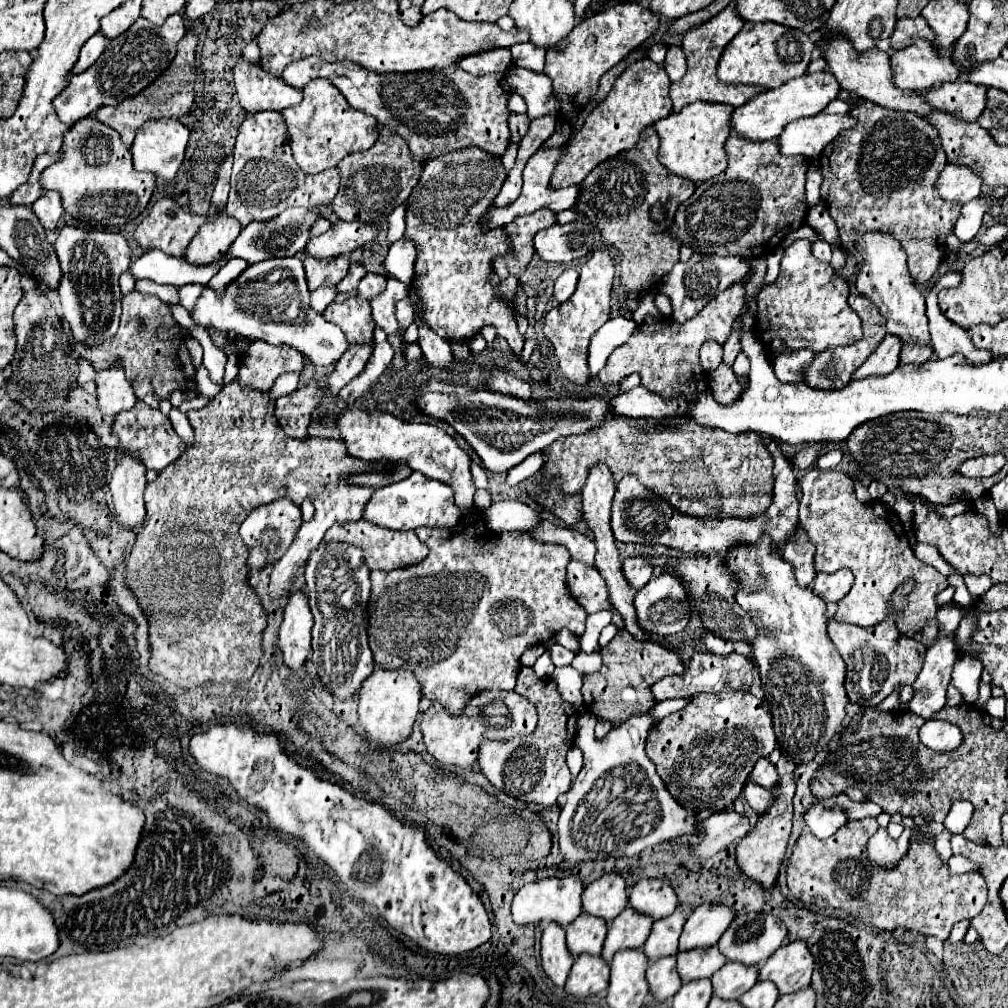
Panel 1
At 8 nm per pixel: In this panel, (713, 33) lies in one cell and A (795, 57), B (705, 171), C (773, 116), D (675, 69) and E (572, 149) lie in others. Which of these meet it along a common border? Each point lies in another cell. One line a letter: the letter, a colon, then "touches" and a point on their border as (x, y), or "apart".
A: touches (719, 60)
B: touches (705, 101)
C: touches (750, 98)
D: touches (686, 64)
E: touches (670, 97)

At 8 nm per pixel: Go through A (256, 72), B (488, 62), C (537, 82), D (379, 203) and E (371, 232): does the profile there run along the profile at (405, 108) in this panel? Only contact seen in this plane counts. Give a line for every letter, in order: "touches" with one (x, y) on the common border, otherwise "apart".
A: touches (290, 84)
B: touches (478, 75)
C: touches (507, 83)
D: touches (403, 139)
E: apart

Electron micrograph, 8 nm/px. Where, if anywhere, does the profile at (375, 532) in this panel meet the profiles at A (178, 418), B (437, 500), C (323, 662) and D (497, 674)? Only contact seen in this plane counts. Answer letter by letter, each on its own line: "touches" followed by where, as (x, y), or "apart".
A: apart
B: touches (386, 527)
C: touches (355, 545)
D: touches (413, 564)

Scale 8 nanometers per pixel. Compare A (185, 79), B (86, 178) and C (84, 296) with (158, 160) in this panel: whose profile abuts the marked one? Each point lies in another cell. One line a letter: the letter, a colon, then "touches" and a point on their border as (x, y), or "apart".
A: touches (149, 120)
B: touches (139, 170)
C: apart

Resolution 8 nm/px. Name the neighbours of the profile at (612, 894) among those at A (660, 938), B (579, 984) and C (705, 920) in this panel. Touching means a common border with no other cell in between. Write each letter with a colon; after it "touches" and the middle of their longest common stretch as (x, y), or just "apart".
A: apart
B: apart
C: apart

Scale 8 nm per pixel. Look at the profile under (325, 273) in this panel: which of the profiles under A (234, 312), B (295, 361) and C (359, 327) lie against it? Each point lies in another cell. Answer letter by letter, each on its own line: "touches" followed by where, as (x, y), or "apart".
A: touches (305, 275)
B: apart
C: apart

